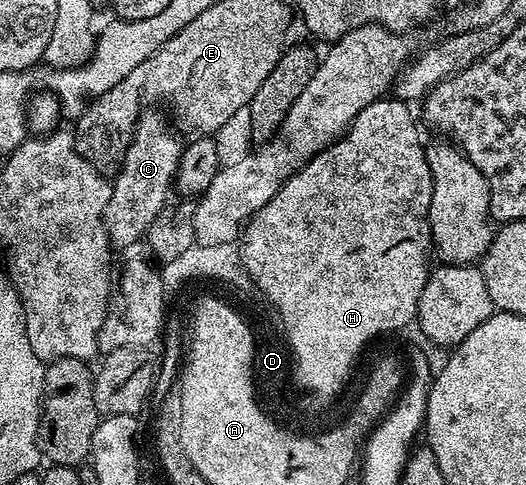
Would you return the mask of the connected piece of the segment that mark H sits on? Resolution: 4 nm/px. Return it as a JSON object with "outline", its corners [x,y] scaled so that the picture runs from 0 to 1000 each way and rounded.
{"outline":[[[722,204],[702,212],[694,229],[686,229],[671,245],[658,274],[644,289],[612,307],[601,324],[582,332],[568,351],[553,363],[540,381],[489,435],[477,445],[475,456],[462,466],[458,503],[464,507],[468,544],[460,553],[464,565],[477,569],[475,586],[496,602],[513,606],[523,627],[538,639],[538,654],[553,687],[553,701],[559,703],[563,728],[568,728],[568,786],[599,810],[608,829],[631,819],[644,792],[652,786],[654,769],[660,769],[667,753],[667,738],[675,734],[677,720],[705,695],[707,687],[719,687],[726,678],[740,678],[749,670],[764,668],[770,645],[783,635],[791,614],[800,612],[800,600],[812,581],[816,544],[812,536],[823,530],[823,507],[819,489],[808,489],[800,472],[800,452],[808,452],[808,468],[816,468],[816,419],[819,416],[819,355],[812,334],[812,311],[806,293],[797,293],[797,266],[789,260],[789,241],[779,233],[776,219],[757,204]]]}

